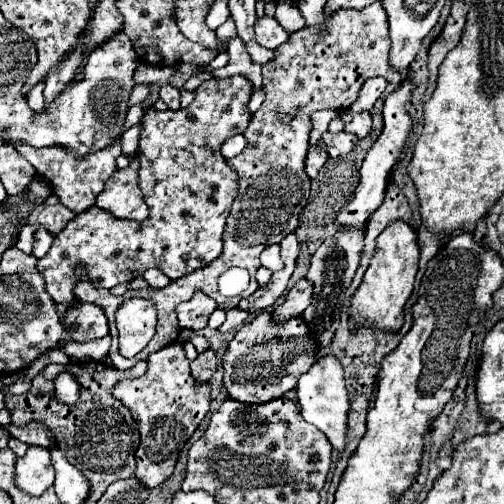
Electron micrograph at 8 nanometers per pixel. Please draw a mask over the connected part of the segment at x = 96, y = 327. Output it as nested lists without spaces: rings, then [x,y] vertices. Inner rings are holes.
[[[80,304],[80,308],[68,308],[62,320],[64,330],[76,342],[88,342],[108,336],[108,320],[96,304]]]

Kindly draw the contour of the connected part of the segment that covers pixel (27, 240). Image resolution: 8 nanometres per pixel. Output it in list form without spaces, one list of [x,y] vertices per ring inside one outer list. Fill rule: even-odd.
[[[25,224],[19,234],[15,246],[26,254],[32,254],[36,228]]]

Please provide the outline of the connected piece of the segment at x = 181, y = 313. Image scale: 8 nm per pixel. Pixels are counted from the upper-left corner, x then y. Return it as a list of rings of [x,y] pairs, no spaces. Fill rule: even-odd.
[[[196,292],[192,300],[182,302],[176,308],[178,324],[180,324],[180,328],[188,328],[188,330],[198,332],[198,330],[206,328],[208,318],[214,310],[216,310],[216,302],[210,296],[206,296],[204,292]]]

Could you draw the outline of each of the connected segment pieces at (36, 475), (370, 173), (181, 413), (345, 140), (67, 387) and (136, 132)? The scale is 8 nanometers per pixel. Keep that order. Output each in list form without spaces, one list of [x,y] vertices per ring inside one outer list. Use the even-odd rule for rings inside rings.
[[[30,446],[28,452],[16,460],[16,486],[30,496],[40,496],[44,494],[50,486],[54,484],[54,468],[52,468],[52,458],[48,456],[48,448],[42,446]]]
[[[404,80],[388,98],[386,98],[386,104],[384,104],[384,130],[382,134],[378,136],[378,140],[374,142],[374,146],[368,150],[366,158],[364,158],[364,164],[360,168],[360,184],[356,186],[356,190],[352,192],[350,200],[346,202],[346,206],[340,210],[340,214],[336,216],[336,222],[340,224],[340,228],[364,228],[368,218],[380,208],[382,200],[384,200],[384,194],[386,194],[386,186],[388,186],[388,176],[390,176],[390,170],[392,166],[396,164],[398,156],[400,156],[400,150],[404,146],[404,140],[410,132],[410,126],[412,126],[412,120],[404,108],[404,104],[410,100],[412,96],[412,82],[410,80]]]
[[[180,342],[170,344],[160,352],[152,352],[146,362],[148,372],[144,376],[120,380],[112,394],[116,394],[116,400],[132,412],[132,418],[138,424],[140,446],[136,450],[136,478],[146,488],[156,488],[172,476],[184,442],[190,440],[210,410],[212,392],[210,384],[196,384],[196,380],[192,380],[190,360],[186,358]]]
[[[324,132],[322,134],[322,140],[328,146],[328,156],[330,158],[344,156],[344,154],[348,154],[358,144],[358,138],[356,136],[350,136],[348,132],[338,132],[338,134]]]
[[[60,374],[54,380],[54,397],[62,404],[72,404],[72,400],[78,400],[78,386],[72,374]]]
[[[140,124],[128,128],[122,136],[122,148],[124,148],[124,156],[130,156],[130,160],[136,156],[138,152],[138,136],[140,136]]]

